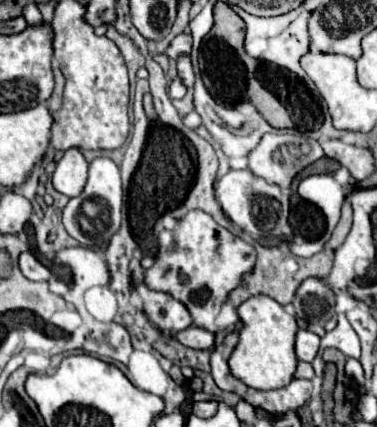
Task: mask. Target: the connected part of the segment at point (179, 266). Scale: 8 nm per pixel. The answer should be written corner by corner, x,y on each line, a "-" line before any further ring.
193,209
183,219
177,221
175,231
163,231
159,239
159,257
153,267
145,273
145,283
155,291
169,291
175,299
185,303
193,315
193,325
217,333
217,315
221,305
227,301
231,289
239,283
243,273
251,271
255,263
255,249
243,239
229,233
225,227
217,225
205,211

